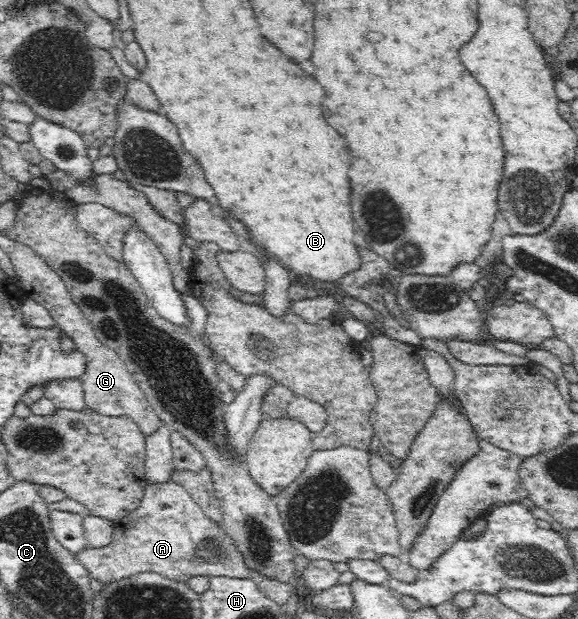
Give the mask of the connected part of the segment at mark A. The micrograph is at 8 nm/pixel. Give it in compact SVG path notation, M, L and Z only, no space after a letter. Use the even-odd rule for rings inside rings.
M173 481L143 487L138 504L120 521L114 521L110 544L84 550L76 558L90 578L104 585L146 572L181 583L196 575L243 579L252 578L256 573L246 564L233 539L227 536L223 522L214 522L190 494Z

